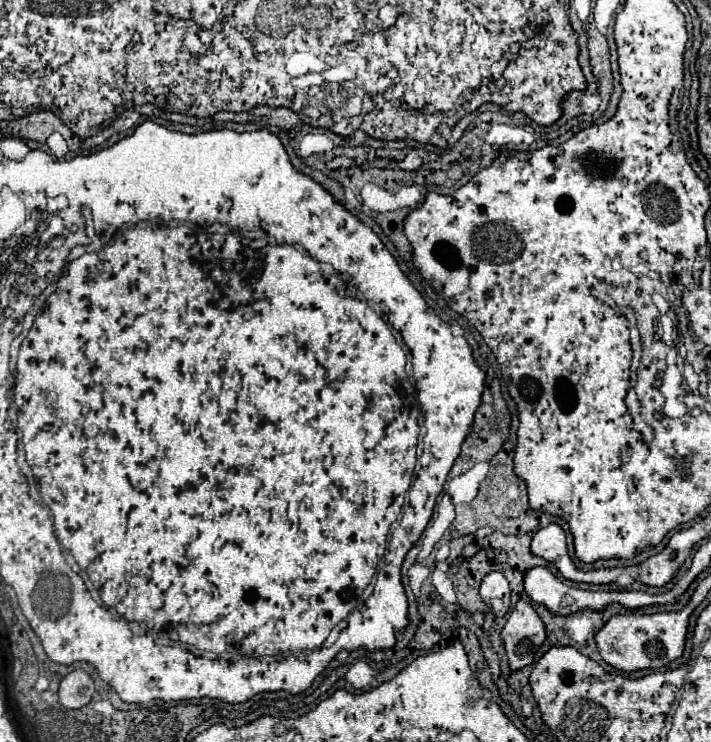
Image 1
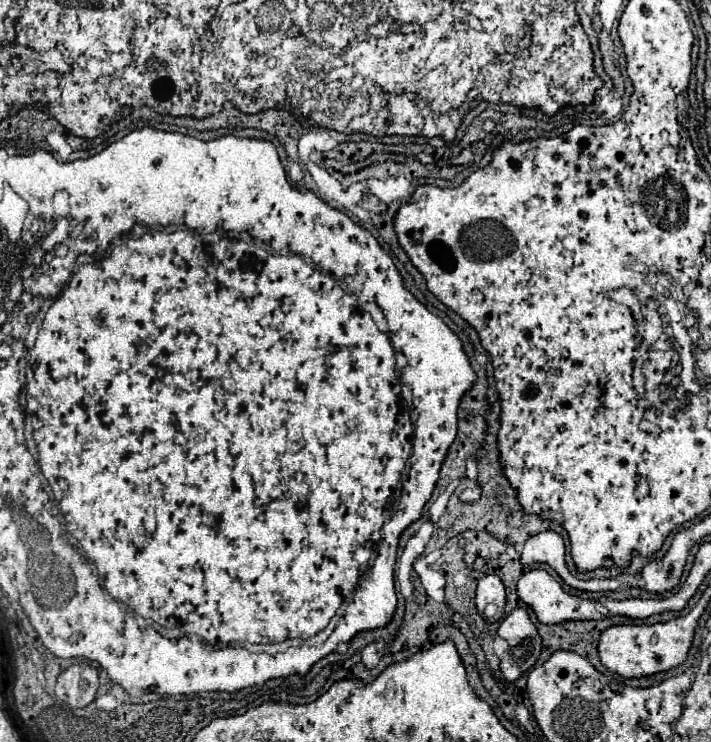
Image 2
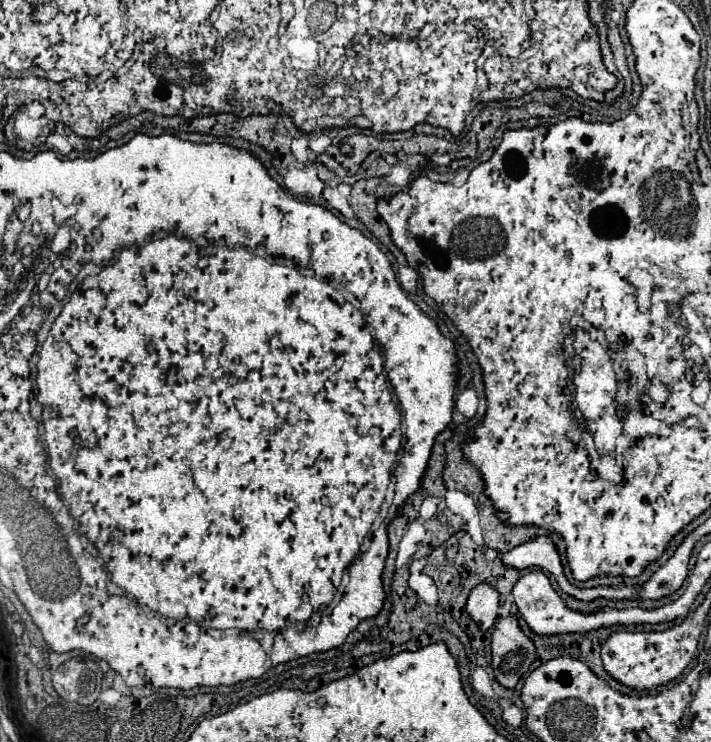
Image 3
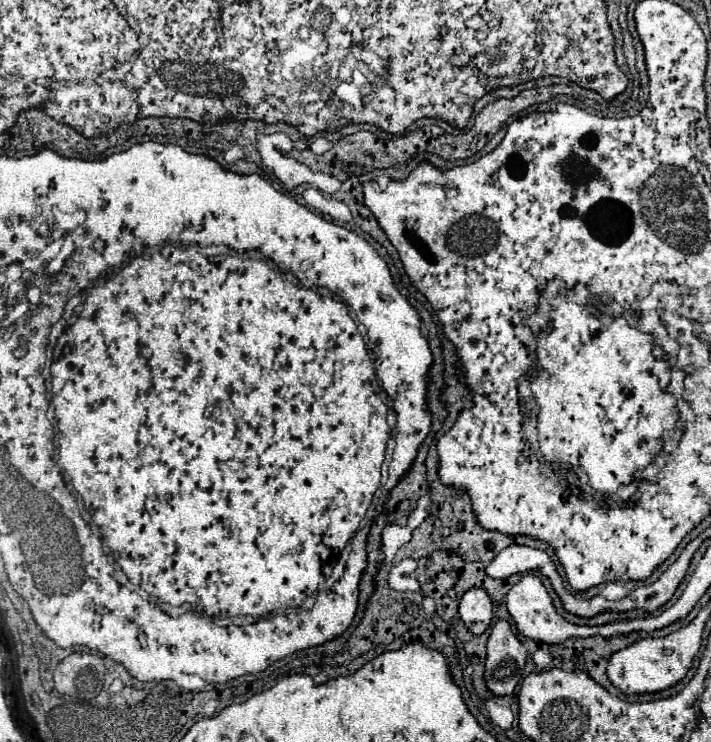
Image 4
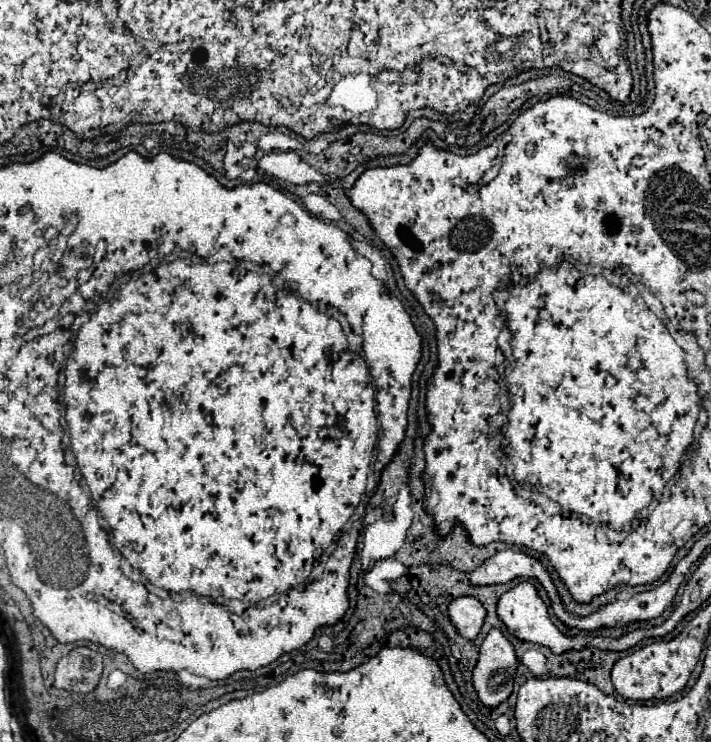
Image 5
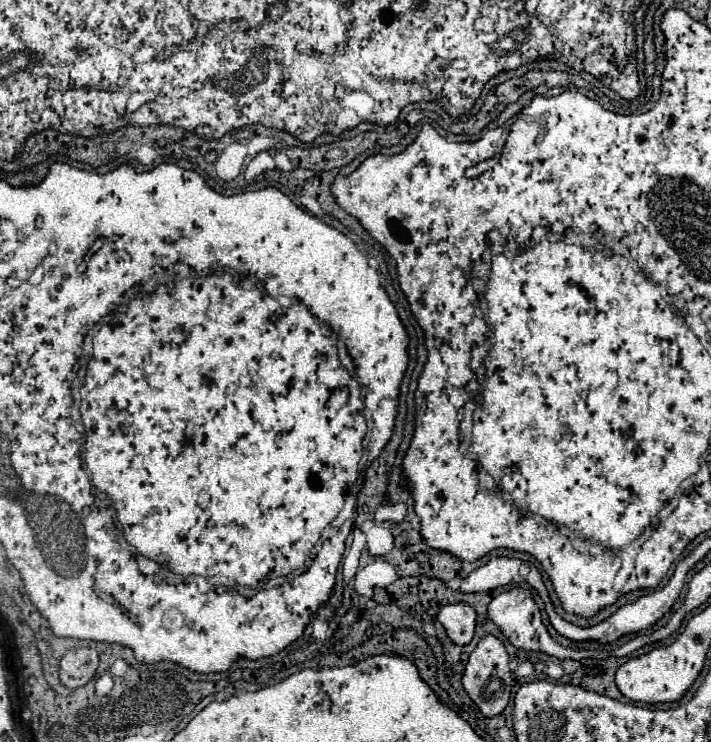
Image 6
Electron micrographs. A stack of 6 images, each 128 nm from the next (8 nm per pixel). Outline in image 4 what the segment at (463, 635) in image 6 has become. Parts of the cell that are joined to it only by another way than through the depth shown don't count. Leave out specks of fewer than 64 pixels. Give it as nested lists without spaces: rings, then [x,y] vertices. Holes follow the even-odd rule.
[[[472,588],[462,596],[458,604],[458,614],[464,626],[472,634],[480,636],[492,622],[492,600],[484,592],[484,588]]]

